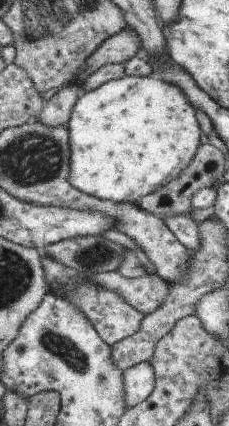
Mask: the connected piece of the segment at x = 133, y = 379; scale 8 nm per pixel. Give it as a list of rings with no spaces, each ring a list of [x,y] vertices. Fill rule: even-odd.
[[[140,363],[124,371],[129,408],[143,403],[155,387],[155,368],[150,363]]]

